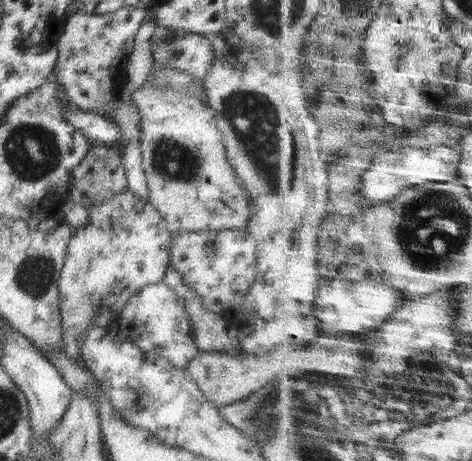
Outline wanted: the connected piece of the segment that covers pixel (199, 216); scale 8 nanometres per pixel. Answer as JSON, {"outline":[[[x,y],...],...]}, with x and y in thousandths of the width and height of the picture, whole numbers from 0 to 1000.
{"outline":[[[307,176],[275,204],[297,249],[294,297],[301,364],[314,406],[314,438],[339,460],[362,508],[377,503],[432,503],[432,499],[523,499],[534,473],[525,419],[508,403],[500,371],[479,343],[470,289],[456,267],[458,243],[424,210],[386,195],[335,191]]]}

